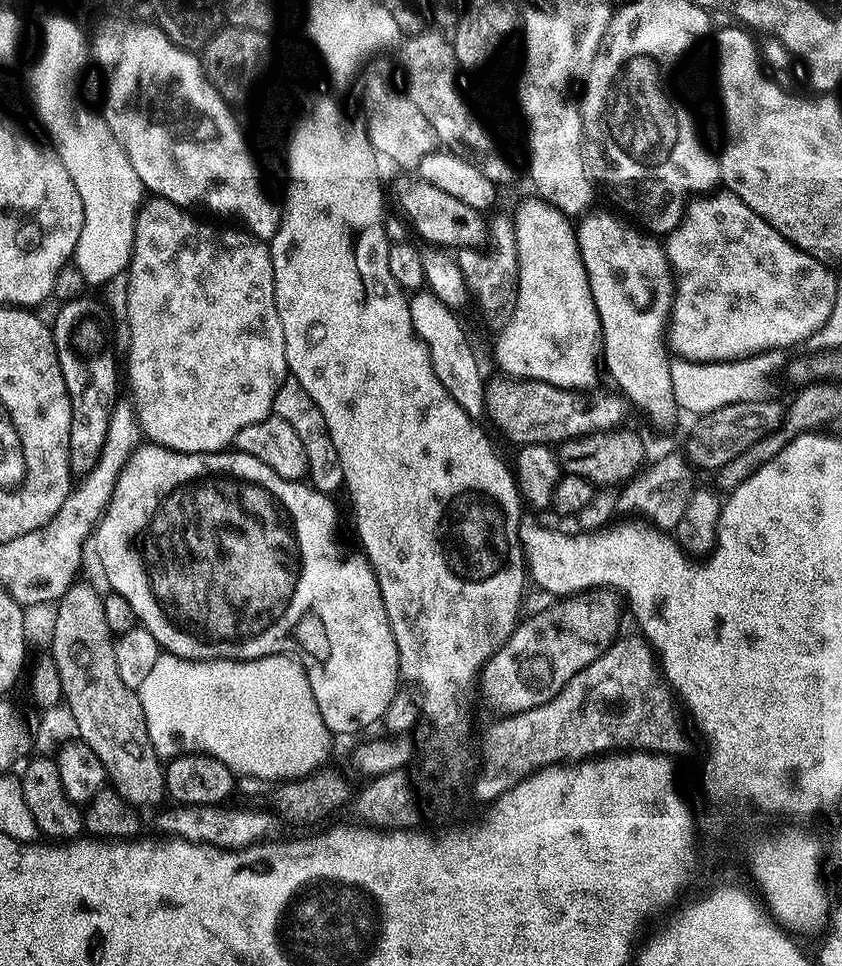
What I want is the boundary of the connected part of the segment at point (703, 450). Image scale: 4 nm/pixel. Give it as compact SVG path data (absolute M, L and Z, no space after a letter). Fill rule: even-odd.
M746 401L730 404L718 408L710 413L701 415L687 440L683 450L685 459L691 467L702 468L710 472L719 471L719 468L733 461L742 454L747 447L754 445L767 433L772 433L781 422L783 416L783 405L779 401Z

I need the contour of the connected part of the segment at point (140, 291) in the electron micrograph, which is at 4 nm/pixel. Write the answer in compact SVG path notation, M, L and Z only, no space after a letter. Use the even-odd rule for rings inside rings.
M148 198L140 205L140 213L136 215L132 260L126 269L129 278L126 326L130 330L126 357L132 363L132 374L128 380L132 386L130 399L140 420L140 431L151 443L174 452L222 452L235 441L238 430L250 426L250 422L262 422L272 415L274 394L278 394L278 386L282 386L290 374L286 362L286 342L282 318L278 318L278 306L274 302L274 268L269 245L247 230L239 227L215 228L212 224L195 220L188 212L191 211L169 200Z

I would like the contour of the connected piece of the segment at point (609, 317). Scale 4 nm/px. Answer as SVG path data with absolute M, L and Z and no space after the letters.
M594 210L583 215L576 226L576 241L599 316L602 364L635 407L646 410L656 425L668 426L680 412L672 392L666 335L675 300L675 277L663 243L624 220Z

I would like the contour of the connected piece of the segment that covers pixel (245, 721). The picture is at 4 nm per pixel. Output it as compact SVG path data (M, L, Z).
M162 654L158 658L158 662L154 662L150 674L142 681L138 695L142 714L148 719L148 737L150 742L155 744L157 752L214 756L241 777L244 775L253 776L256 780L287 782L311 776L323 765L320 763L327 758L328 751L332 748L333 737L329 735L326 722L322 722L322 714L318 714L318 702L314 702L314 690L308 688L308 675L295 656L263 656L257 660L183 660L177 656Z

